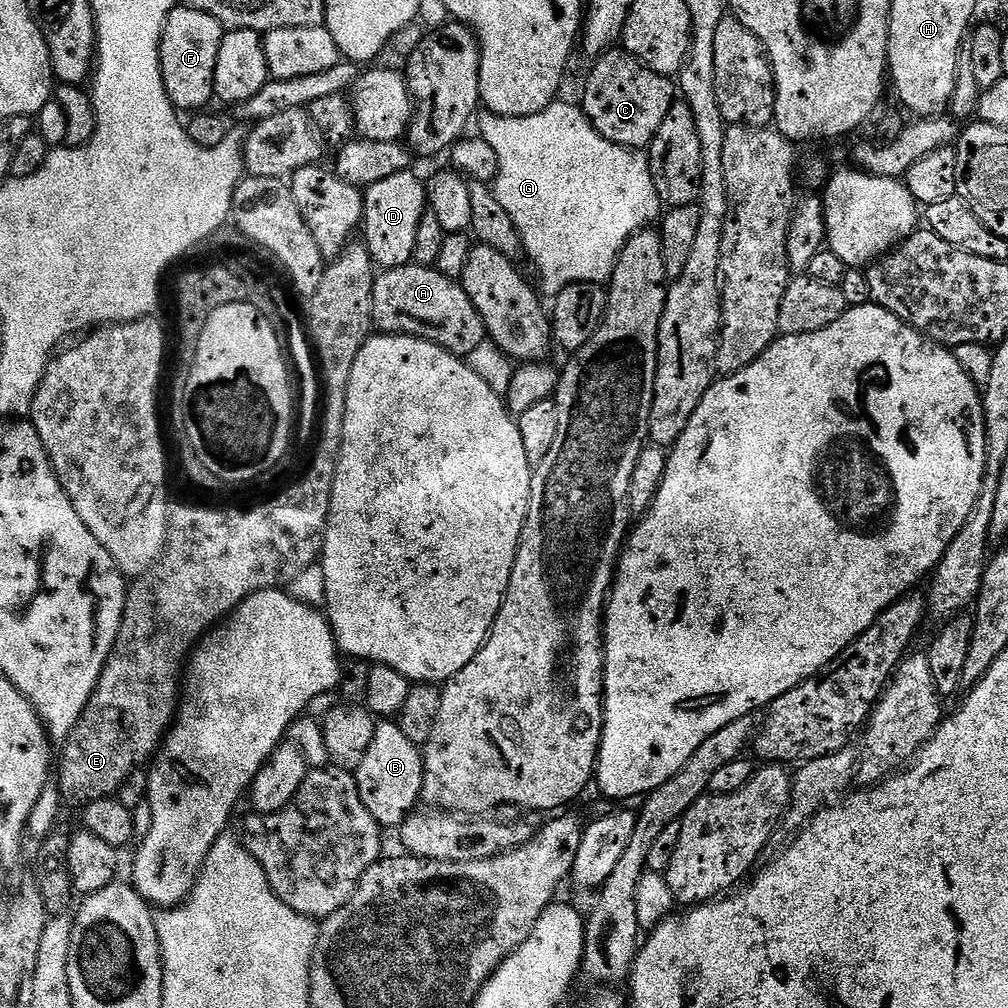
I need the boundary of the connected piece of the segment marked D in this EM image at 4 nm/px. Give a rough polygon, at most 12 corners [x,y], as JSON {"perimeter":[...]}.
{"perimeter":[[409,170],[365,187],[362,243],[377,269],[413,263],[428,208]]}

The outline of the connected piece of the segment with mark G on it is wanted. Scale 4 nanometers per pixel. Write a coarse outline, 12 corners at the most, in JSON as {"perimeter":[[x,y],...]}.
{"perimeter":[[579,103],[484,114],[494,181],[554,298],[607,285],[662,201]]}

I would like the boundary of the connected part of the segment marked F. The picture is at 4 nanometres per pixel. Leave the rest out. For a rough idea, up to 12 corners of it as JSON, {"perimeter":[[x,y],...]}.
{"perimeter":[[177,6],[160,39],[166,94],[181,113],[213,103],[225,31]]}

